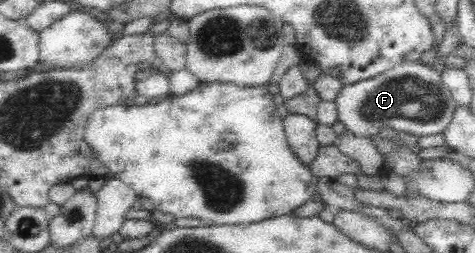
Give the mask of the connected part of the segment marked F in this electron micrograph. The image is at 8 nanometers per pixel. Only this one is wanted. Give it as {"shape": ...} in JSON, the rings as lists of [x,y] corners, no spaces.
{"shape":[[[421,61],[405,62],[371,79],[343,84],[333,99],[337,120],[347,132],[371,139],[381,135],[385,128],[405,131],[417,137],[442,133],[451,123],[458,103],[453,99],[451,90],[442,82],[440,74],[440,68],[432,69]]]}

